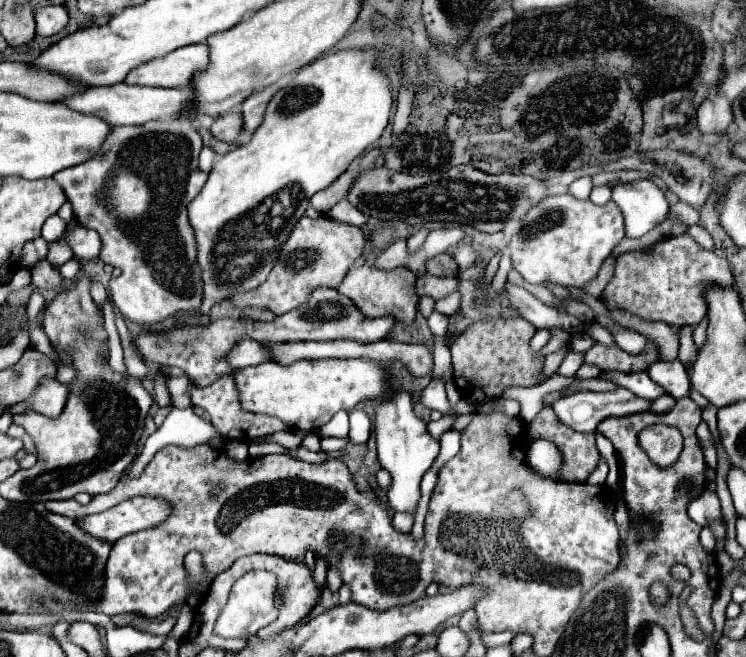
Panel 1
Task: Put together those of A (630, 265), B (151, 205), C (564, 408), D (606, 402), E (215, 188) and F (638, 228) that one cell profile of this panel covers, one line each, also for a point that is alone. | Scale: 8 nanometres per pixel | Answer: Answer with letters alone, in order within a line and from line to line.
A
B
C D
E
F

